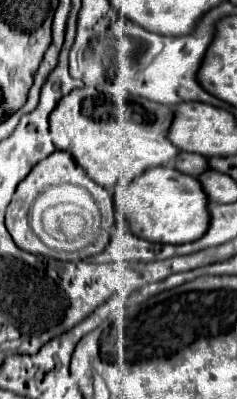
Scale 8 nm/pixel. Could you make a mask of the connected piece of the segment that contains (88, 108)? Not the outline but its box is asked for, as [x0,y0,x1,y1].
[48,86,178,190]

